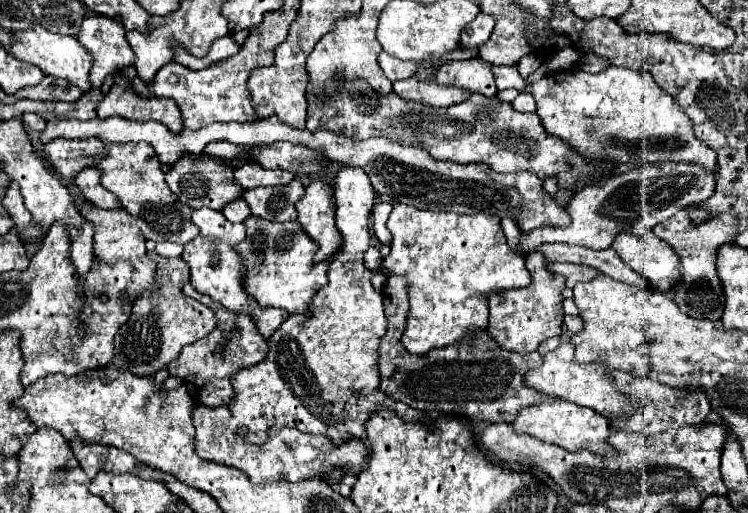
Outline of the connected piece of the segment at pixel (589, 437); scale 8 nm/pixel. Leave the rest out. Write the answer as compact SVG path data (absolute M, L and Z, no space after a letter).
M555 400L555 402L543 402L543 404L537 404L537 406L529 406L529 408L523 408L517 416L517 420L513 422L515 430L521 434L531 434L543 442L553 442L557 446L563 446L571 452L577 452L577 450L589 450L593 454L601 454L601 456L613 456L615 454L615 448L607 444L607 438L611 436L611 428L609 428L609 422L605 420L605 416L593 412L591 408L583 408L583 406L577 406L573 402L567 402L567 400Z

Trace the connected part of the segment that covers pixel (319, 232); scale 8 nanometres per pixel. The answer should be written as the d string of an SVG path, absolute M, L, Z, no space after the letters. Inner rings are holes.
M315 180L305 188L305 196L295 204L299 222L303 230L319 244L319 252L315 254L315 262L325 260L335 254L343 240L335 226L335 200L333 186L323 180Z

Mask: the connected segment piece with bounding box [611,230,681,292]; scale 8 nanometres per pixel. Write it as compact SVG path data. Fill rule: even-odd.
M653 230L645 232L643 236L621 232L621 236L613 240L611 248L621 256L627 266L643 274L659 292L671 290L675 278L681 272L679 256L659 236L653 236Z

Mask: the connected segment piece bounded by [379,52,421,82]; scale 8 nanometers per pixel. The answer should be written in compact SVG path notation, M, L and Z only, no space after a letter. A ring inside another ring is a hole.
M381 52L379 54L379 64L381 64L385 76L391 82L395 82L399 78L413 76L413 72L417 72L417 68L421 66L421 64L413 64L413 62L407 62L407 60L397 60L395 56L389 56L387 52Z

